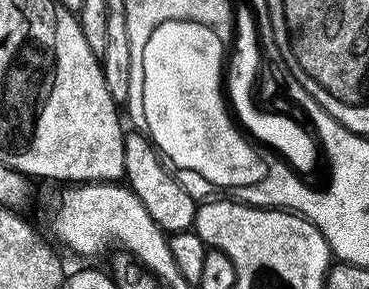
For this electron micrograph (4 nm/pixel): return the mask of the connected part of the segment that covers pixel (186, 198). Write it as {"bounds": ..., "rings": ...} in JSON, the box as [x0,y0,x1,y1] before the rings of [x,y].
{"bounds":[124,132,199,235],"rings":[[[131,132],[127,136],[124,163],[126,164],[125,184],[140,199],[140,203],[148,207],[148,215],[152,215],[152,219],[161,227],[162,232],[167,235],[191,232],[196,223],[199,202],[195,195],[189,193],[167,169],[162,154],[155,149],[154,142],[145,132]]]}

